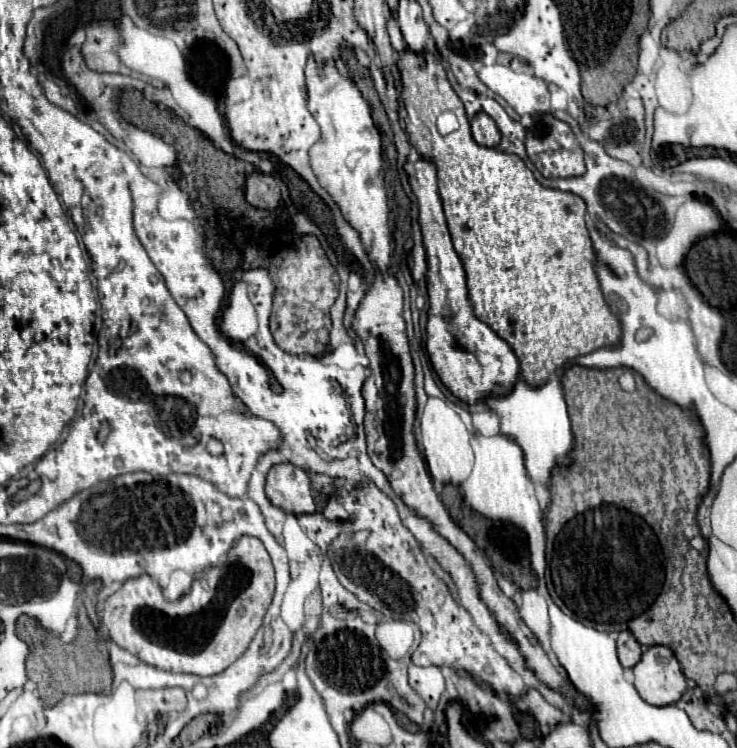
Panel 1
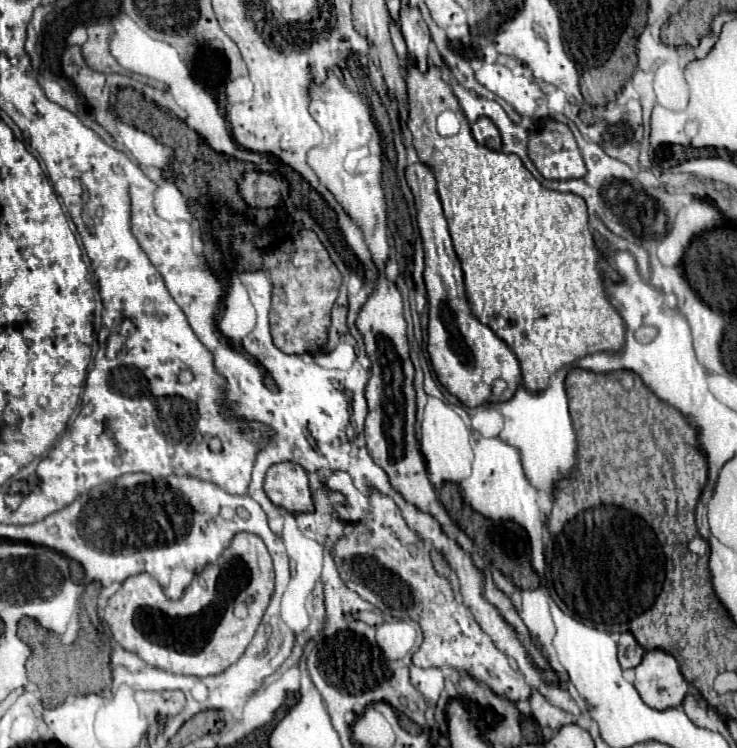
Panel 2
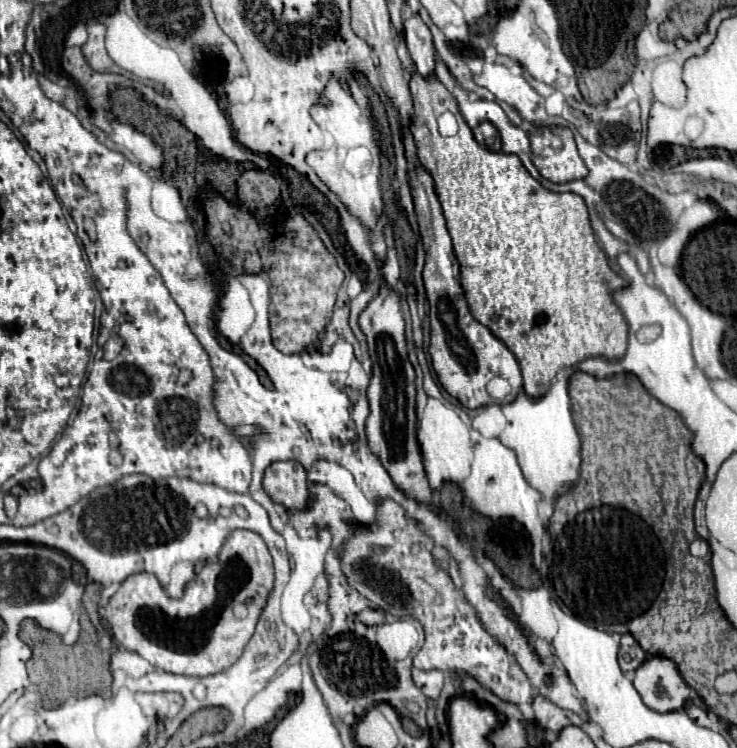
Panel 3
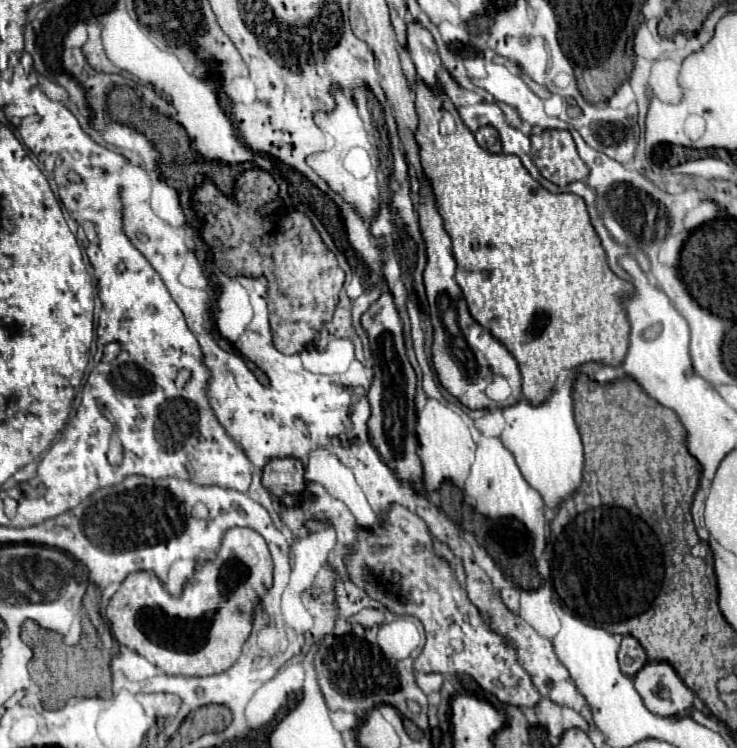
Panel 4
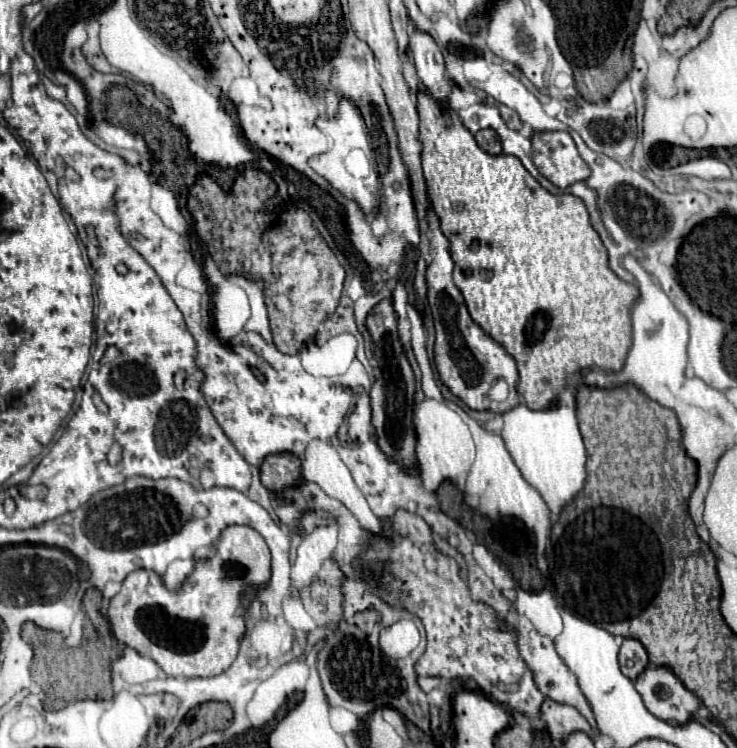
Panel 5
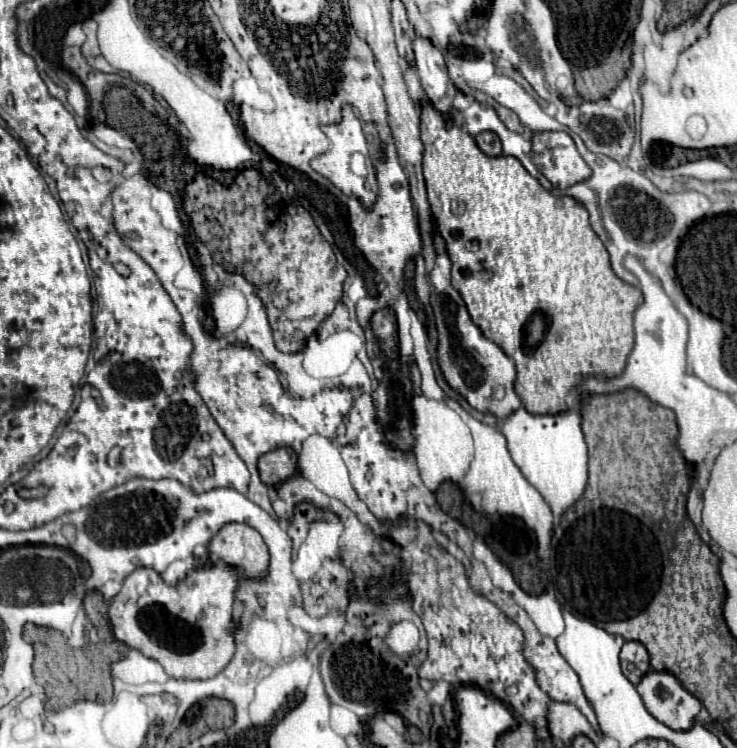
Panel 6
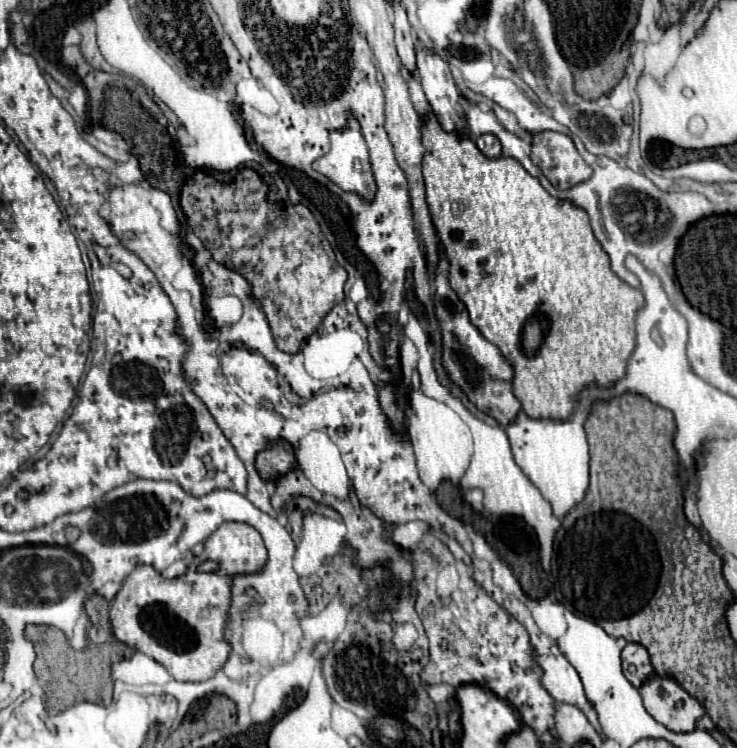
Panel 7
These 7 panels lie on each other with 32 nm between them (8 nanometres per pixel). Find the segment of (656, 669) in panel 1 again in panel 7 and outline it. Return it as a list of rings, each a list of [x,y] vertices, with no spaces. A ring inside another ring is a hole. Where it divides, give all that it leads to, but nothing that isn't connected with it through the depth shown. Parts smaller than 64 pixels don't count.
[[[654,674],[640,686],[640,694],[646,712],[650,712],[660,724],[666,724],[672,732],[692,732],[698,720],[706,714],[702,704],[672,678],[660,678]]]

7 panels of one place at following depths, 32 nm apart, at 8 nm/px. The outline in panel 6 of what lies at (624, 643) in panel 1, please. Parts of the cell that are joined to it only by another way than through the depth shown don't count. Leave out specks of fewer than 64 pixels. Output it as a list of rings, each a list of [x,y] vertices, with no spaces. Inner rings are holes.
[[[626,642],[620,652],[620,664],[622,664],[622,674],[632,682],[638,684],[642,676],[646,676],[652,666],[646,648],[640,642]]]

